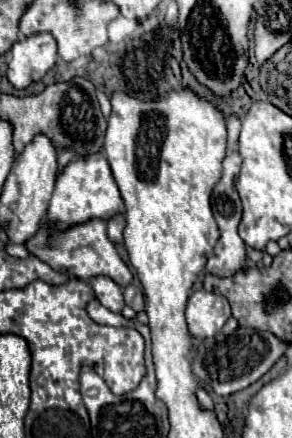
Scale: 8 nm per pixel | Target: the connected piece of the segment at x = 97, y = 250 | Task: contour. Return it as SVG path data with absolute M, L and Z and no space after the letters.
M92 219L88 223L82 223L82 225L76 225L72 229L66 229L62 233L50 229L46 225L46 221L42 221L38 233L26 243L26 247L38 259L42 259L44 263L48 263L54 271L62 269L68 275L74 275L74 277L84 279L84 281L94 279L98 275L104 275L104 277L110 277L122 289L132 283L132 273L126 267L126 263L120 259L114 243L108 239L108 235L106 235L106 223L100 221L100 219Z

